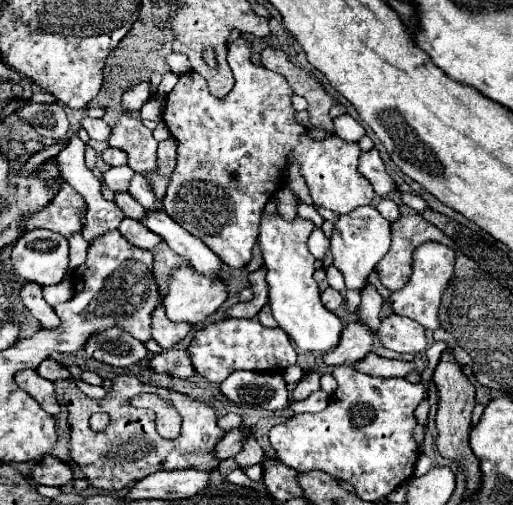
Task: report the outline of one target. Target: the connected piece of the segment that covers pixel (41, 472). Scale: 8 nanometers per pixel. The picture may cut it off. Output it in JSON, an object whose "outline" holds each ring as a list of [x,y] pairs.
{"outline":[[[42,456],[28,474],[36,484],[42,486],[64,486],[72,480],[72,468],[68,464],[62,464],[54,456]]]}

